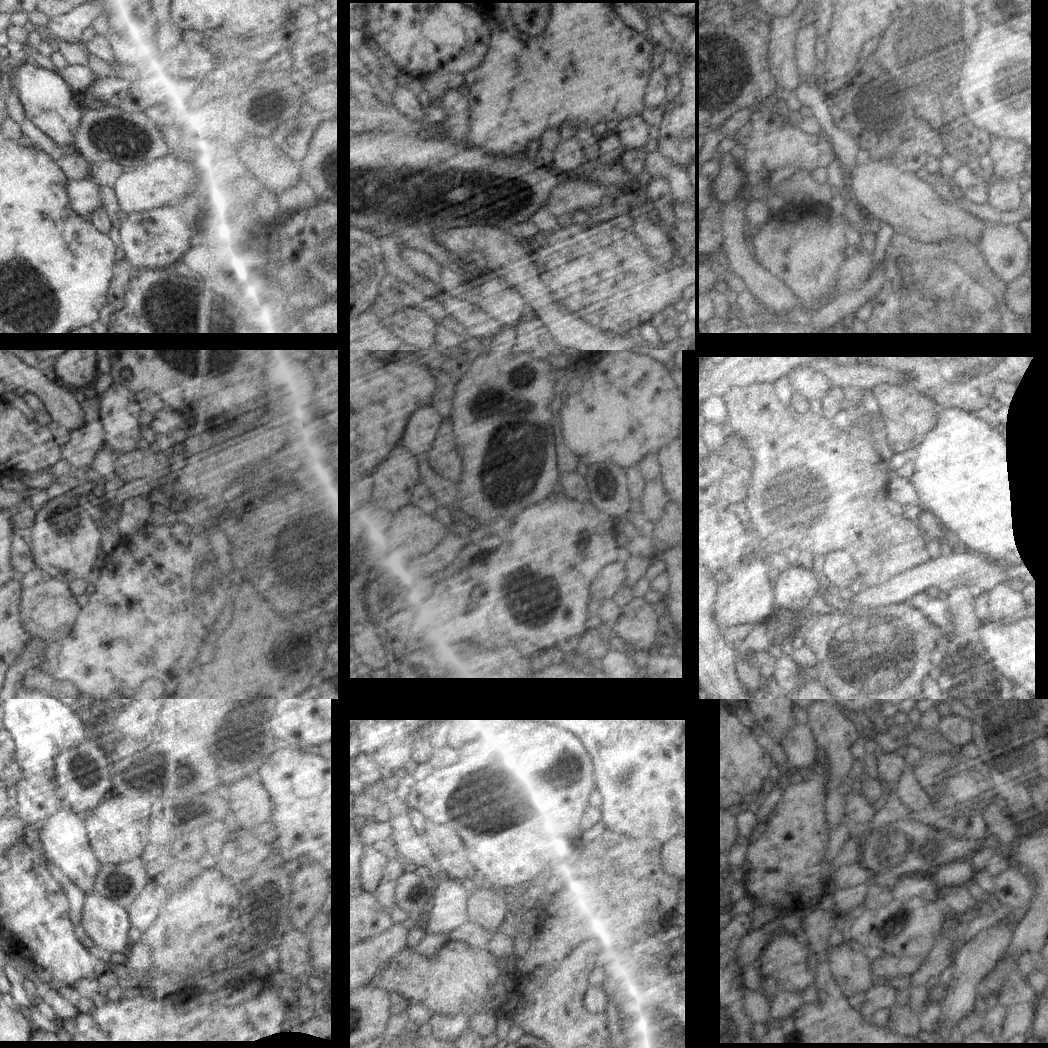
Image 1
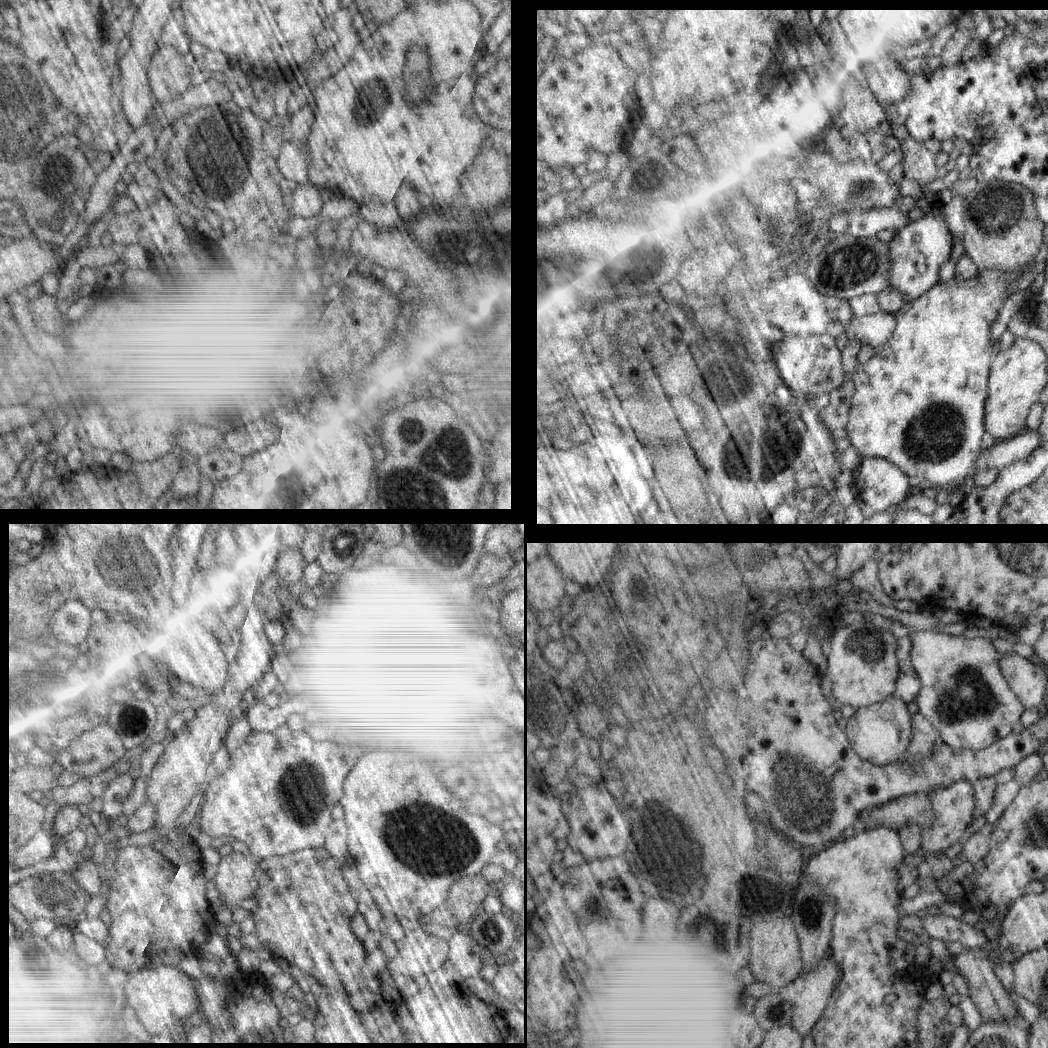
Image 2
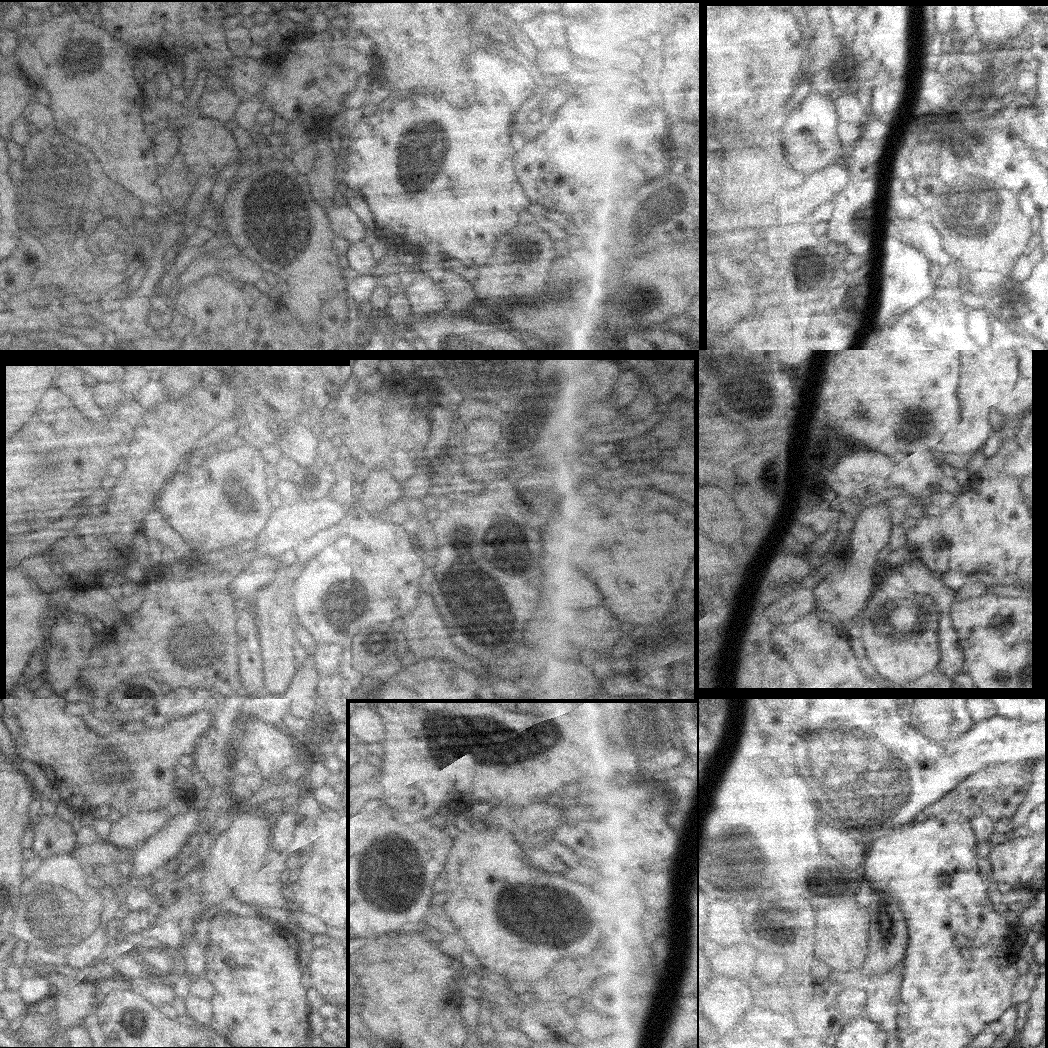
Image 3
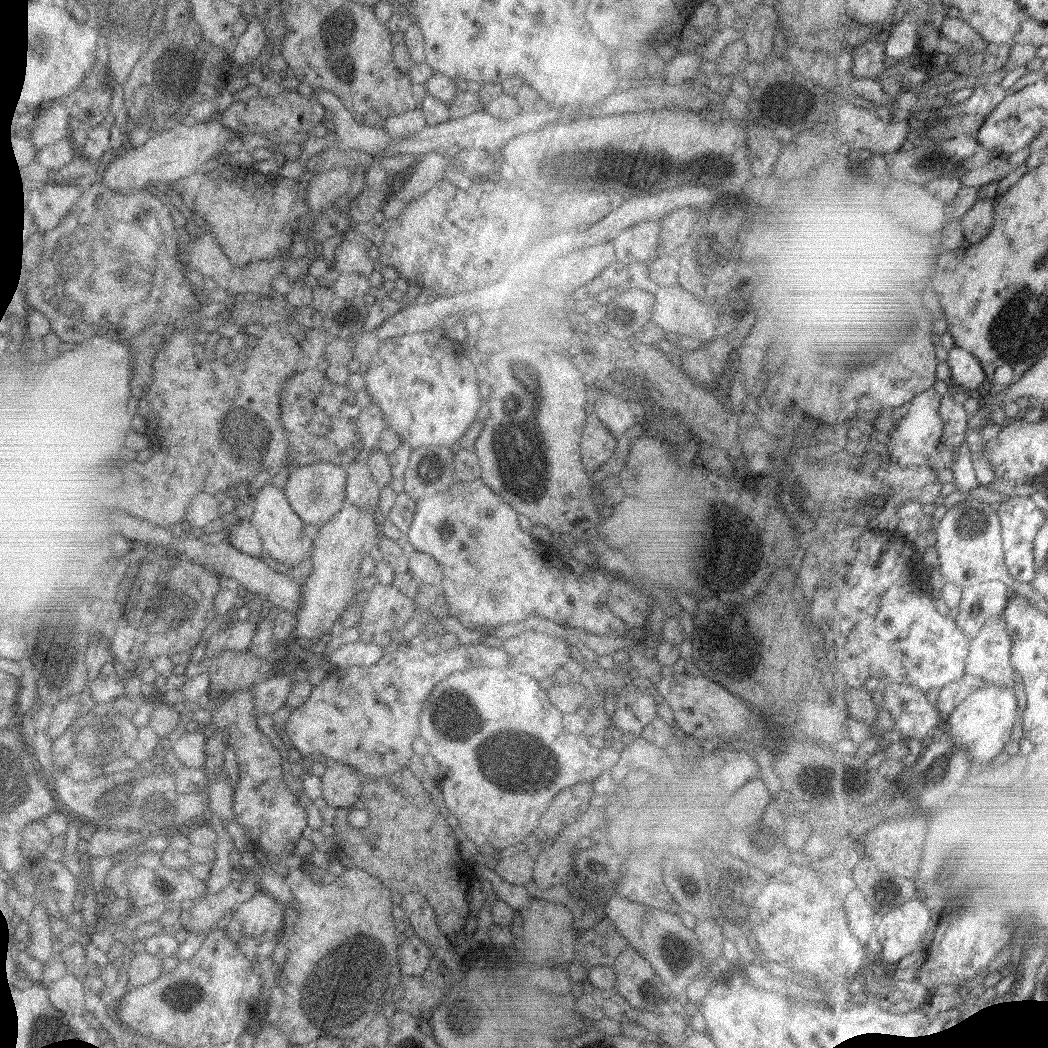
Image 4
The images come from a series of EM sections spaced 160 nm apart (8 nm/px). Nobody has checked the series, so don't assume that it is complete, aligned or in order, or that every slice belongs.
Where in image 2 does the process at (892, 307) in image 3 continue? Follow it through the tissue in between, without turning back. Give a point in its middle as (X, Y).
(917, 253)

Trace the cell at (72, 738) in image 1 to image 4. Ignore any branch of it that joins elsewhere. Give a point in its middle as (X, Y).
(983, 725)

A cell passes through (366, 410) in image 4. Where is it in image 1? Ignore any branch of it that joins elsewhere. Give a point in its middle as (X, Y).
(676, 476)

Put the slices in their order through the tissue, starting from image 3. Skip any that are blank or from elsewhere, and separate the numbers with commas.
3, 2, 1, 4

